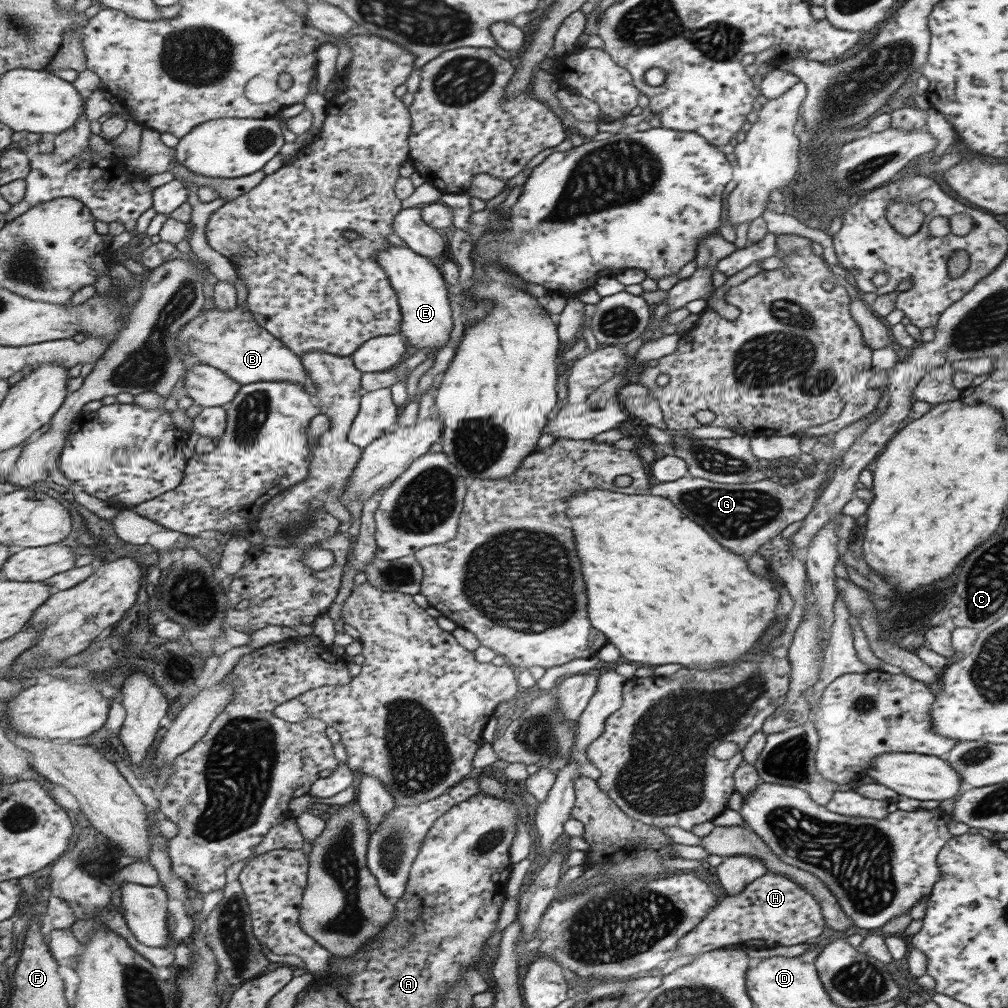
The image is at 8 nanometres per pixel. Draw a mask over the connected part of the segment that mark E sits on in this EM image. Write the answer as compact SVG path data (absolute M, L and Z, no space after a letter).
M389 246L378 254L377 261L390 275L391 284L398 293L404 318L402 332L405 339L417 349L433 348L430 355L443 348L452 326L441 268L437 268L429 258L417 254L407 246Z

